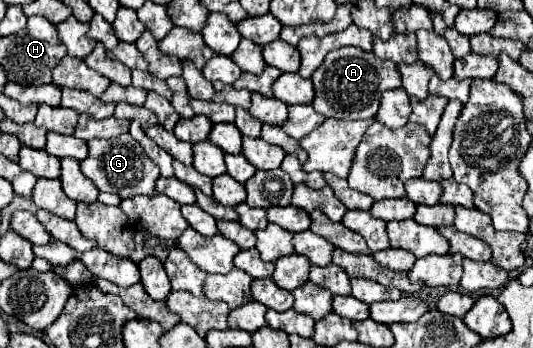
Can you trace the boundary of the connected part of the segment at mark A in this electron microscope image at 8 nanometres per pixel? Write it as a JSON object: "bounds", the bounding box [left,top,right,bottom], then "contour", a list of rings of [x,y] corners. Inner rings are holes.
{"bounds":[312,46,402,120],"contour":[[[346,46],[326,54],[322,66],[312,74],[314,80],[314,100],[312,106],[316,112],[326,118],[342,120],[362,120],[374,118],[380,106],[380,98],[390,88],[400,88],[402,78],[398,76],[396,64],[374,56],[374,52],[362,52],[362,48]]]}

